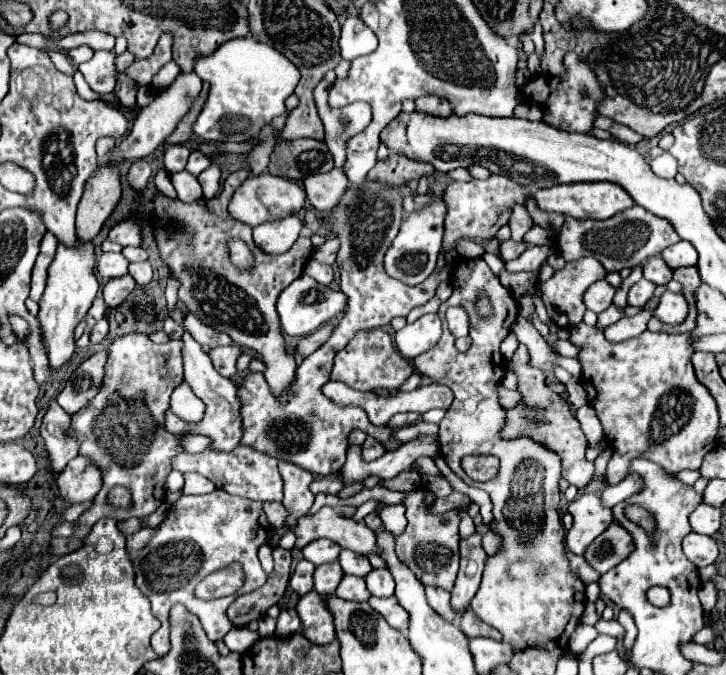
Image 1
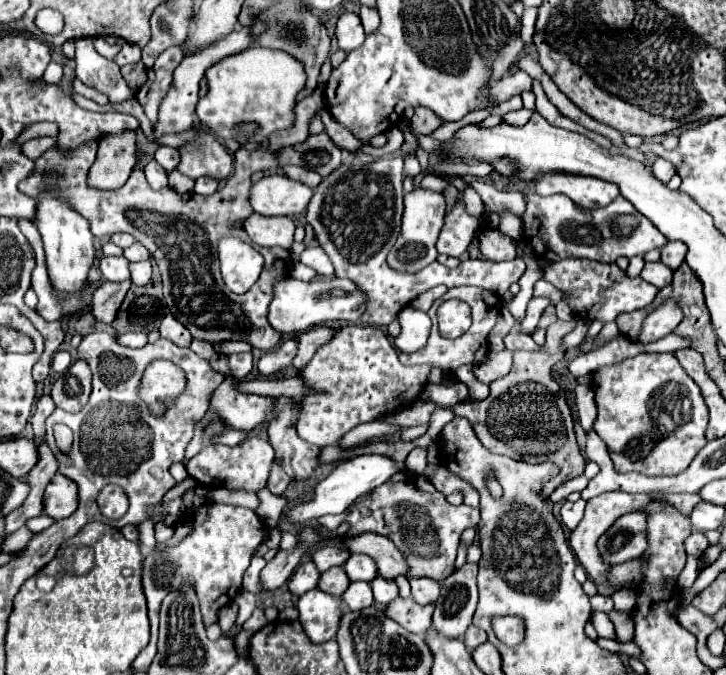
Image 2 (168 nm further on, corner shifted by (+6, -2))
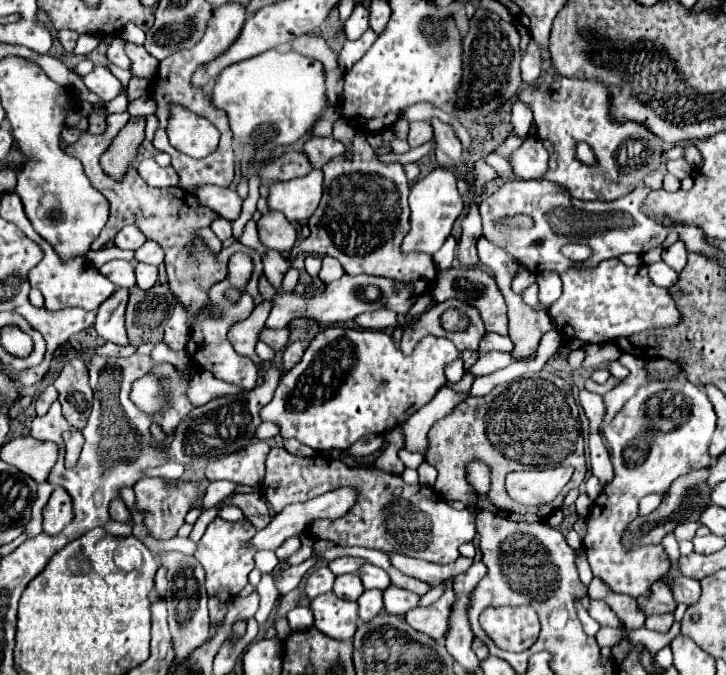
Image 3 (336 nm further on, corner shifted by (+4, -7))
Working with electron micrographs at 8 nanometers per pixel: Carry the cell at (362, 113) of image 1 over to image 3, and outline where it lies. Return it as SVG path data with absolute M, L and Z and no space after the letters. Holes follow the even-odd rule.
M527 136L527 141L509 157L513 171L519 179L543 179L548 169L548 152L535 136Z

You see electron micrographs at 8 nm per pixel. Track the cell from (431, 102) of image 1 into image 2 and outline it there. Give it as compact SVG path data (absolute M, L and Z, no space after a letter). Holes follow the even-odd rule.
M423 106L415 108L415 112L411 116L411 126L417 134L433 134L441 124L443 124L443 120L435 112L431 112Z

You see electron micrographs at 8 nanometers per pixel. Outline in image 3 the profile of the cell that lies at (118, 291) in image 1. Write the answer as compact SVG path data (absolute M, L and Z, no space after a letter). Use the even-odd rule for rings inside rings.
M117 289L101 307L97 309L95 331L115 345L129 345L125 331L125 305L127 305L127 289Z

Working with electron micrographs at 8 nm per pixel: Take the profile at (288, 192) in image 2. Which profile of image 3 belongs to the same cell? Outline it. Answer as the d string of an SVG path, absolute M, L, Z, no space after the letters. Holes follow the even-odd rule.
M313 169L309 175L293 181L273 183L269 189L269 207L281 211L291 223L307 221L323 195L323 171Z

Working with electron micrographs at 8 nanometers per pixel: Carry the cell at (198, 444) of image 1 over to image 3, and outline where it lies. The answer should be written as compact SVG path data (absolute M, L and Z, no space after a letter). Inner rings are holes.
M261 423L255 437L257 437L257 439L269 439L269 437L275 437L275 435L279 435L277 423Z

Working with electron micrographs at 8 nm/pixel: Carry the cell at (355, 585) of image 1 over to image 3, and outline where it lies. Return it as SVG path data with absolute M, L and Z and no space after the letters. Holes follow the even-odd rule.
M369 589L359 597L359 617L363 621L373 619L383 609L383 593L379 589Z

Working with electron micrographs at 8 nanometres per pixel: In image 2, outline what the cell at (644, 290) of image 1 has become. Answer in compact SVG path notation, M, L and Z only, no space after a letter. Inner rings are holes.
M567 258L561 262L549 264L544 269L543 277L545 280L549 280L553 286L557 286L559 290L569 292L571 298L567 300L567 304L575 310L577 316L583 316L589 320L595 320L595 318L601 318L603 322L615 320L615 316L621 312L633 312L633 310L645 308L657 294L657 288L647 284L643 278L637 276L637 278L629 280L626 271L621 270L616 263L606 264Z

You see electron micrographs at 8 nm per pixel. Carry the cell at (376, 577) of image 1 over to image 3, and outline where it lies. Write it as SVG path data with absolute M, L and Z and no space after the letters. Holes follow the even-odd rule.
M391 585L385 593L383 593L383 601L385 601L385 611L391 615L399 615L403 617L407 611L411 611L413 607L419 605L419 595L405 591L401 587Z

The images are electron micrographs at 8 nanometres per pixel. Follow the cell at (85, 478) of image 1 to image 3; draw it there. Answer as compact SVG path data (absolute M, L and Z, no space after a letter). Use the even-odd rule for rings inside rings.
M55 487L47 505L43 507L43 533L57 535L73 519L73 505L63 487Z

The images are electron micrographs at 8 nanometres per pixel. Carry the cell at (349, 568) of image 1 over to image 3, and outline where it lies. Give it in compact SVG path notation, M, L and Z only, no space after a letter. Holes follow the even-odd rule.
M371 563L361 567L359 577L361 577L365 589L381 589L381 591L385 591L391 585L389 575L385 571L381 571L381 567L375 567Z

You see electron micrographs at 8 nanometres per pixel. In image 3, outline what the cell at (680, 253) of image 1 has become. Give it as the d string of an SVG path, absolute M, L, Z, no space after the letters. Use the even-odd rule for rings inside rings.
M675 241L673 245L669 245L669 247L663 251L663 261L665 261L671 269L675 269L675 271L679 273L679 271L687 265L687 255L689 255L689 251L687 251L685 243Z

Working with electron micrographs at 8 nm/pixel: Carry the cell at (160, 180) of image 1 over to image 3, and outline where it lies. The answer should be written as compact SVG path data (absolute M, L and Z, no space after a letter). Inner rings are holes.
M143 159L137 171L151 187L175 187L179 183L179 175L171 165L159 167L157 163L153 163L153 159Z

